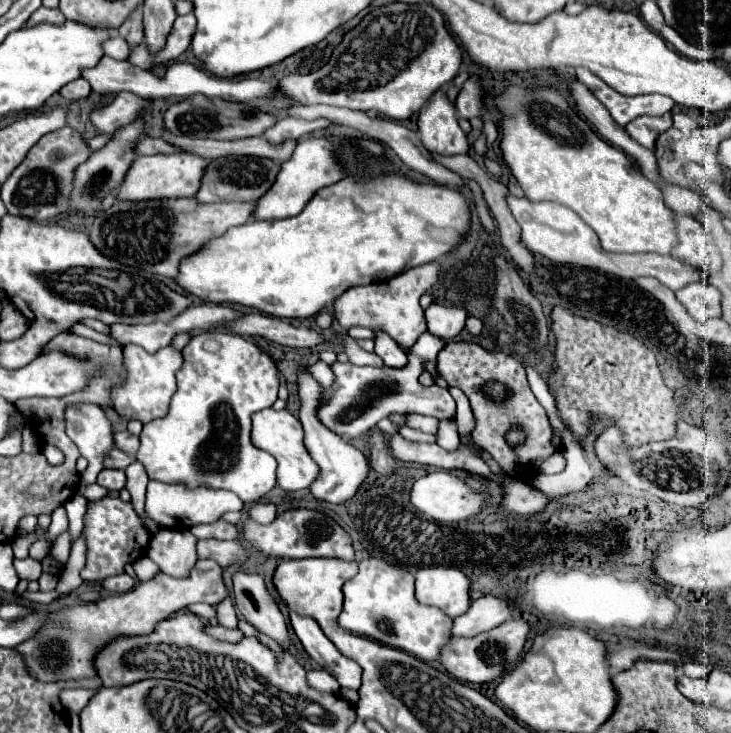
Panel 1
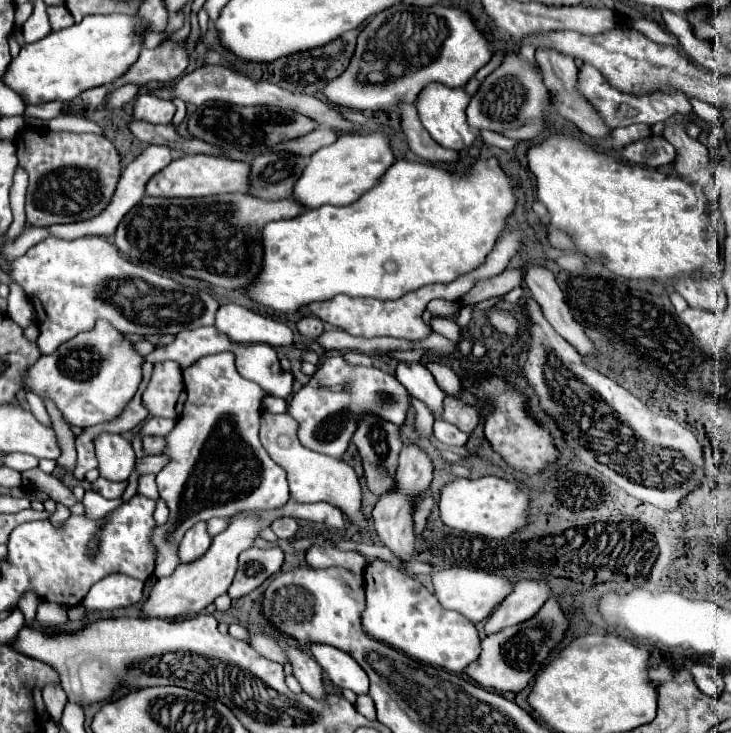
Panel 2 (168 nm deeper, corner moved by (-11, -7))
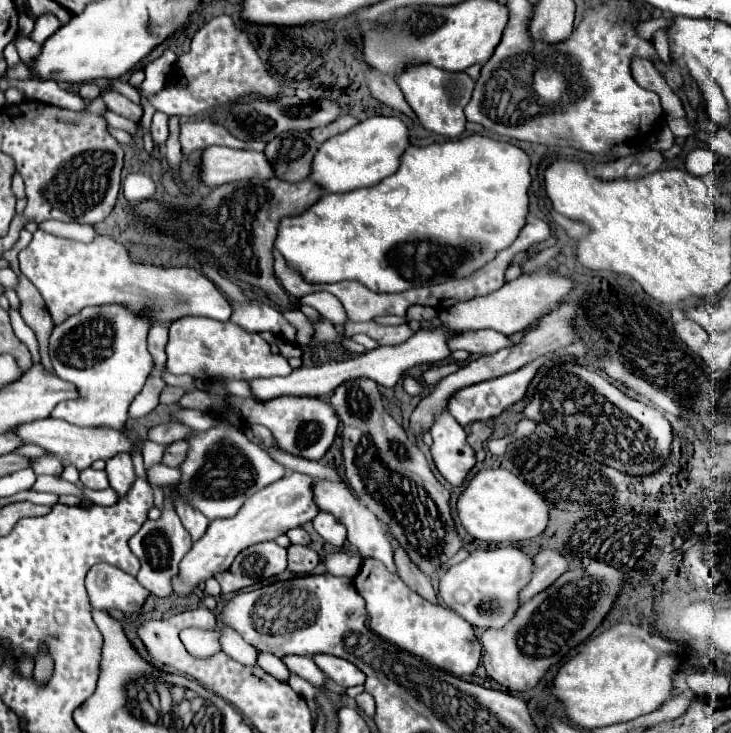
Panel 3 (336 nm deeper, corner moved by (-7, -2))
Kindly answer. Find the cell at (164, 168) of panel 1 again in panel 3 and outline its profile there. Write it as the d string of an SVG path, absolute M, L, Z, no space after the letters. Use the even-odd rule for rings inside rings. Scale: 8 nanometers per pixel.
M209 146L203 152L201 180L207 186L221 186L227 182L249 178L273 178L275 170L263 152L235 150L227 146Z

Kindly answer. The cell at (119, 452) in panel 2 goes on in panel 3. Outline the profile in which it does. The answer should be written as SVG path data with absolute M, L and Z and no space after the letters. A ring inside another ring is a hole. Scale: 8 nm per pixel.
M123 454L123 456L113 456L111 460L107 460L107 476L109 476L109 484L115 490L115 494L119 498L123 498L129 488L135 482L135 470L133 470L133 462L131 456Z

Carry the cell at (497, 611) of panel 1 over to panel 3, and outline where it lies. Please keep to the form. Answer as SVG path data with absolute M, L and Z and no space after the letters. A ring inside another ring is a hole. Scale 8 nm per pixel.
M549 548L541 550L533 560L535 560L535 572L531 582L523 590L521 604L531 600L537 592L543 592L545 588L549 588L561 574L567 572L567 558L557 550L549 550Z

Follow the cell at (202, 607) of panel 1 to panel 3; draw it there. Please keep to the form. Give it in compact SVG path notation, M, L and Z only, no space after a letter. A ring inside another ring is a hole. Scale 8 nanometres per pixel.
M259 652L257 656L259 656L259 662L257 662L257 664L259 664L265 672L269 672L271 676L275 676L275 678L281 680L281 682L287 682L287 680L289 680L291 672L289 672L287 666L283 664L283 660L279 660L277 656L267 656L265 652Z

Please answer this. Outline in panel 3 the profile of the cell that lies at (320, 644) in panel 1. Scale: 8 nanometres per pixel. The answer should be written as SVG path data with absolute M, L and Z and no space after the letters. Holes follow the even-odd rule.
M319 654L319 656L313 656L313 660L333 682L337 682L337 684L341 684L345 688L365 682L365 674L355 664L351 664L351 662L343 660L343 658Z

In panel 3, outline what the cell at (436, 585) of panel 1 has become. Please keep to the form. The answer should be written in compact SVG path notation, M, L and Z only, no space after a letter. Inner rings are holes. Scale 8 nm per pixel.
M515 546L475 550L467 560L451 566L439 580L439 596L445 606L455 610L471 626L505 628L519 608L519 594L533 574L533 558Z

